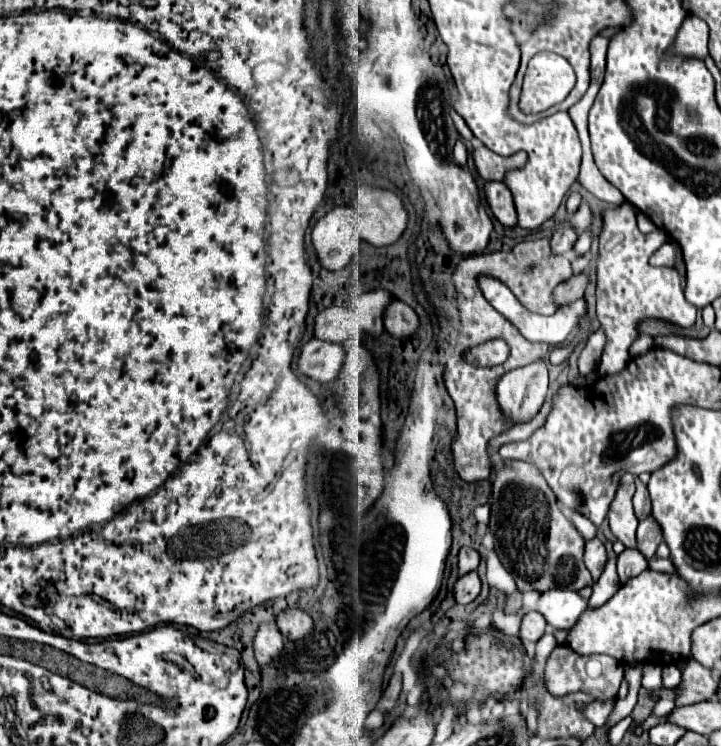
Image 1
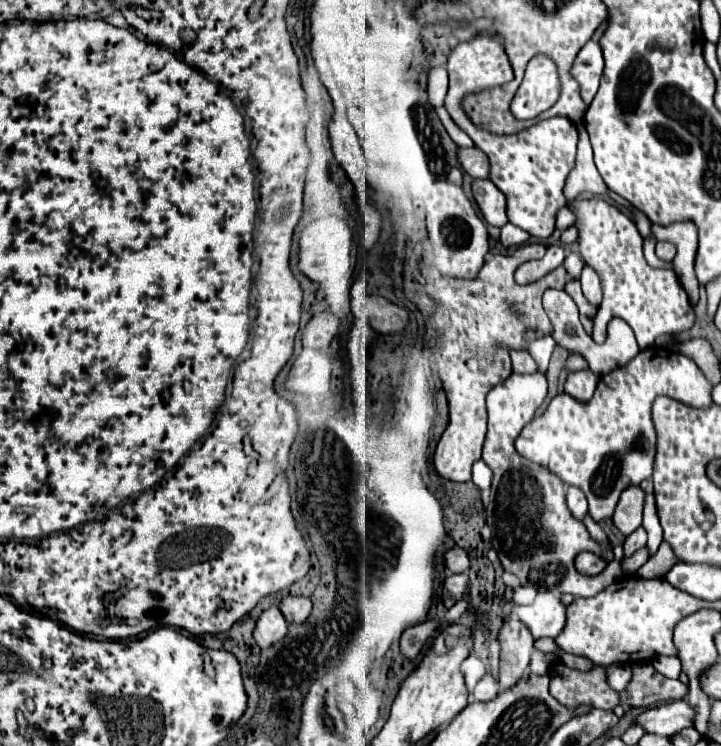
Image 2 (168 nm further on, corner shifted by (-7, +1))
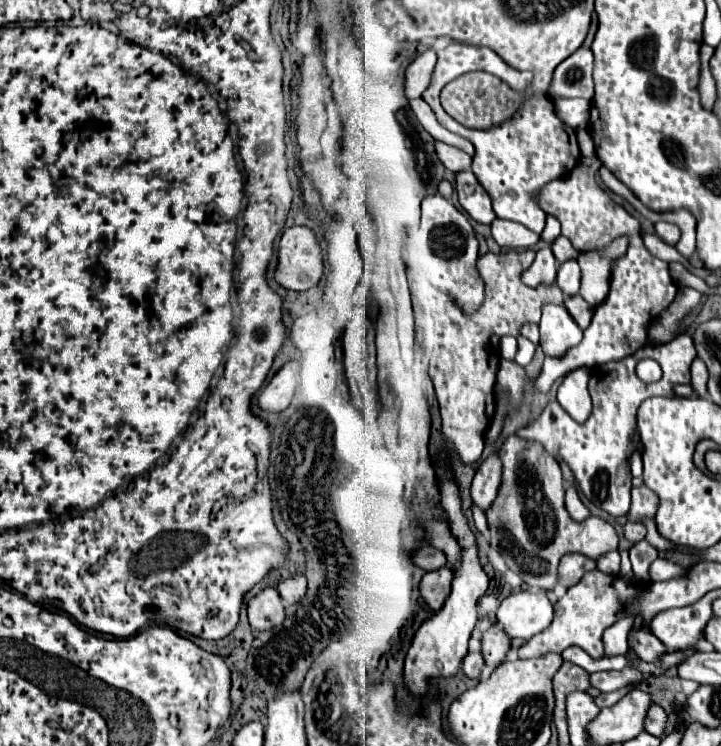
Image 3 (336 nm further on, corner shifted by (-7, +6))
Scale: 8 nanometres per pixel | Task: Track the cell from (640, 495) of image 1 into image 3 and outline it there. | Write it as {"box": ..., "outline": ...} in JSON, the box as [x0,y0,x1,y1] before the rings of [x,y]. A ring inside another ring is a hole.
{"box":[623,522,645,542],"outline":[[[627,522],[623,528],[625,528],[625,538],[629,542],[639,542],[645,538],[645,526],[641,522]]]}

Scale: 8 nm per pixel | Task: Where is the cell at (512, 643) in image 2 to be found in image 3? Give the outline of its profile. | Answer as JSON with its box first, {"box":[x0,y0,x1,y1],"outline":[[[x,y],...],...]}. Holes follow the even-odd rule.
{"box":[481,626,509,666],"outline":[[[489,626],[483,634],[481,634],[481,654],[485,664],[489,666],[497,666],[505,660],[505,654],[509,650],[509,636],[497,626]]]}

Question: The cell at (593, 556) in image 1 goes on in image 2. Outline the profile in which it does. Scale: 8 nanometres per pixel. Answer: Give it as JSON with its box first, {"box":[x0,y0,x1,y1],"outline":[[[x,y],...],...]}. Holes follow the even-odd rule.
{"box":[575,553,607,575],"outline":[[[581,553],[581,555],[577,555],[575,565],[577,565],[577,571],[585,573],[585,575],[597,575],[607,567],[607,563],[597,553]]]}

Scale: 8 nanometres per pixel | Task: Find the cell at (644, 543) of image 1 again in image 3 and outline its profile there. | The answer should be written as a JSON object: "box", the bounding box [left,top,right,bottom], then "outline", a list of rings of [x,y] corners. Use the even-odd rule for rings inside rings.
{"box":[597,552,619,576],"outline":[[[609,552],[605,554],[605,558],[597,558],[597,568],[605,574],[615,576],[619,572],[619,552]]]}

